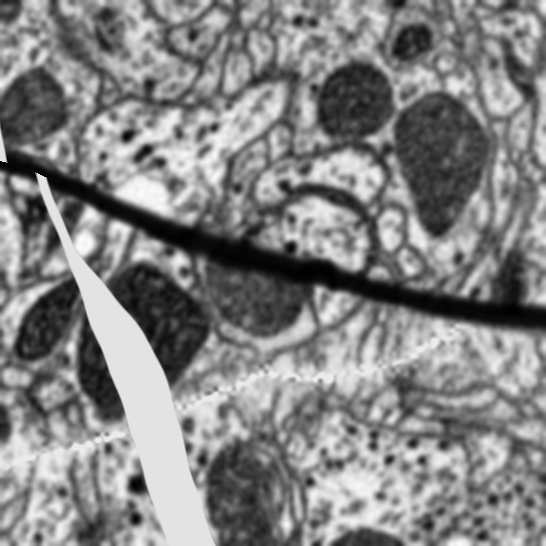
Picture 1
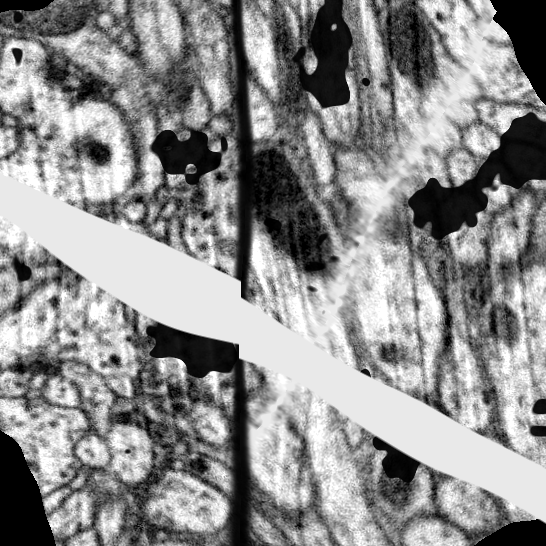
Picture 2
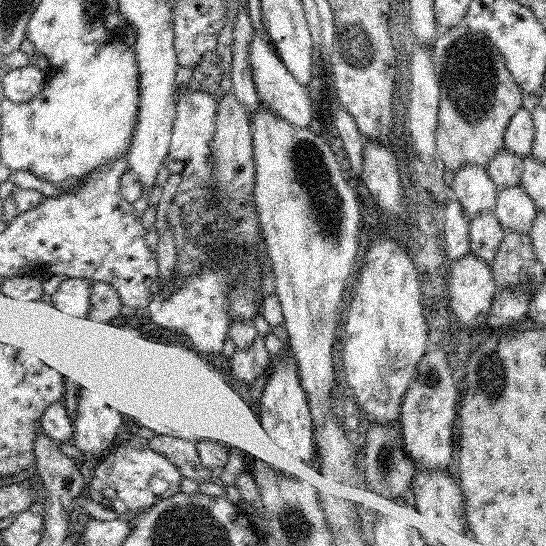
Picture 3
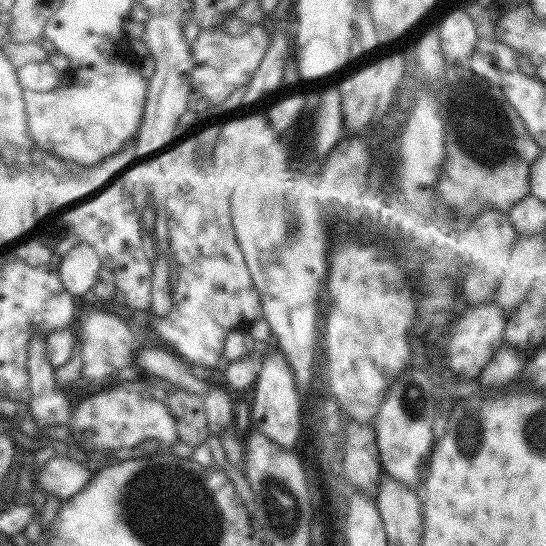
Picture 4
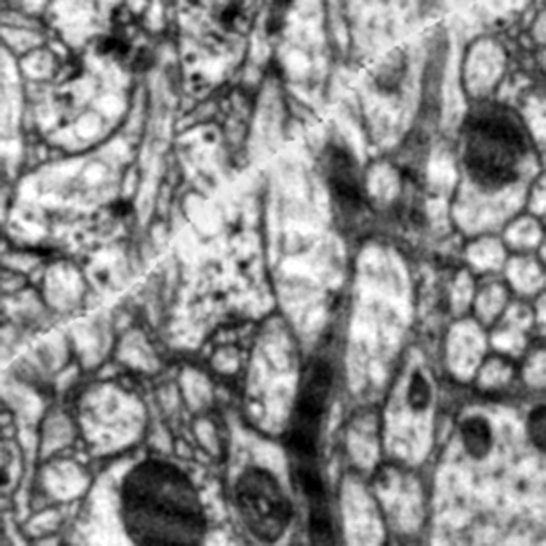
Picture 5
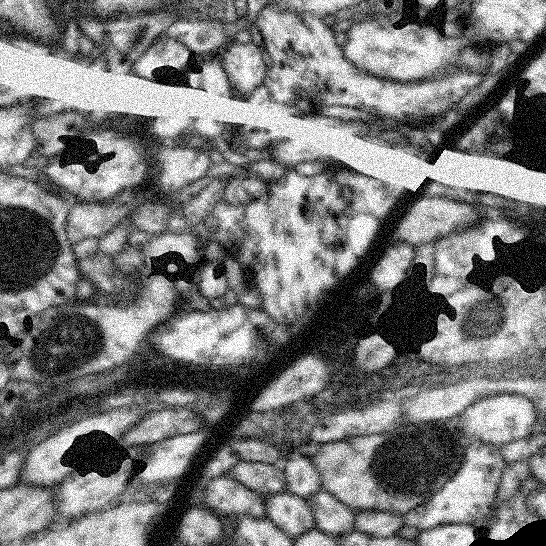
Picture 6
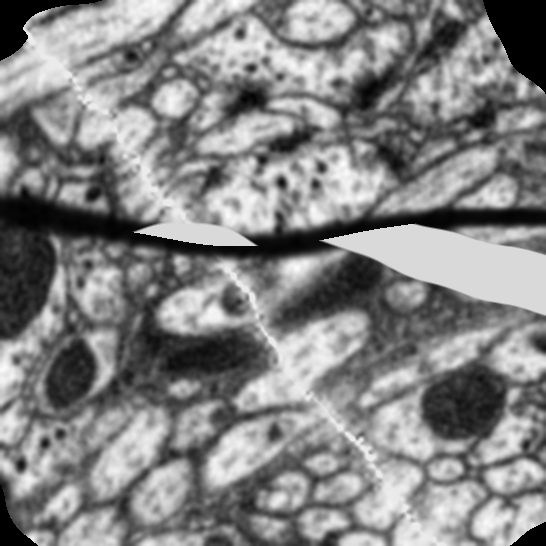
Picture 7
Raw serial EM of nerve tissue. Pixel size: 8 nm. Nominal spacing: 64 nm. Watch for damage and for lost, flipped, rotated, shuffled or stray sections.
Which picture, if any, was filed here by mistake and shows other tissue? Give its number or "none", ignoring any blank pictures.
1

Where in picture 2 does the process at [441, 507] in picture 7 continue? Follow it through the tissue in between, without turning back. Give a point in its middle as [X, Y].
[506, 82]

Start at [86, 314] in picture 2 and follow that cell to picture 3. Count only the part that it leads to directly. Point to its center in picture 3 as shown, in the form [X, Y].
[83, 235]

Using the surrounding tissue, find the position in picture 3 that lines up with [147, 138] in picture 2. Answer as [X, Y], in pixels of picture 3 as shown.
[162, 93]

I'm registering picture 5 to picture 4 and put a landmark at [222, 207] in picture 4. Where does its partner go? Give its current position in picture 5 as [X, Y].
[248, 217]

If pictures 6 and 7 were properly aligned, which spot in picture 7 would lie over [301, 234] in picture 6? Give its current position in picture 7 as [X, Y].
[254, 209]

